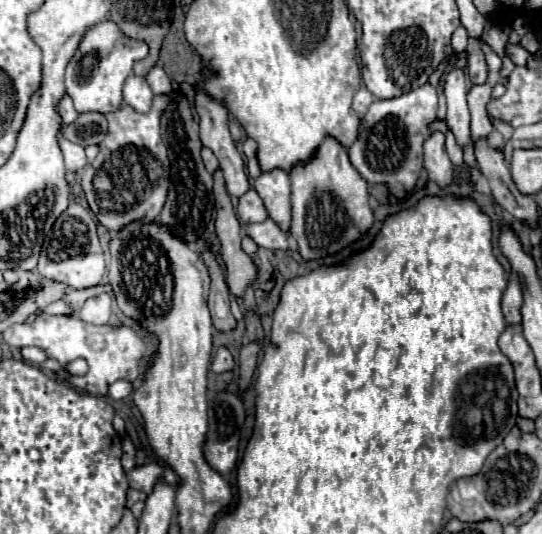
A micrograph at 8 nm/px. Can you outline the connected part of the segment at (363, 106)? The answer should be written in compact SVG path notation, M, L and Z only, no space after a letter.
M361 85L361 89L359 89L359 91L355 93L355 97L353 97L353 109L359 113L359 117L363 117L371 103L373 103L373 95L367 91L365 85Z

